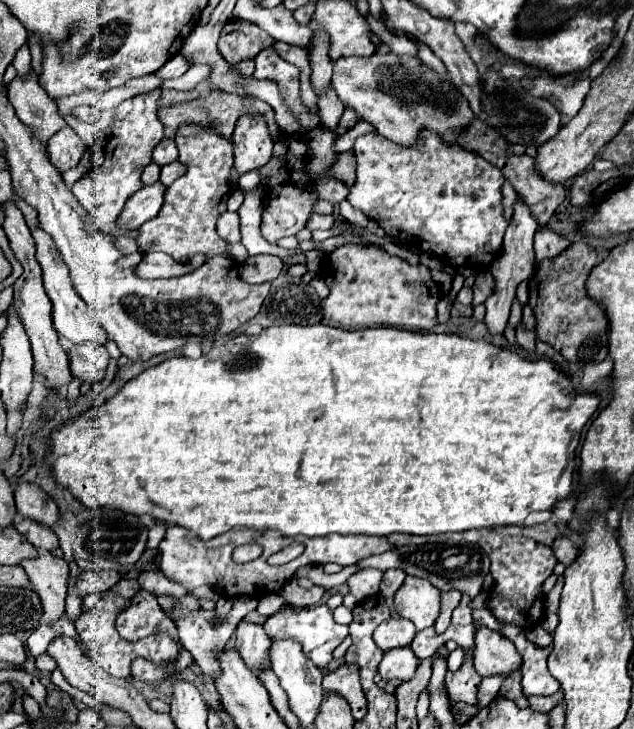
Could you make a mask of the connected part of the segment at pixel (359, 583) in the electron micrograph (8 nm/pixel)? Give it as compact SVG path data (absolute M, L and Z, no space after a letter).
M364 568L364 570L356 572L356 574L348 580L350 594L354 594L354 598L356 598L358 602L362 602L362 600L378 594L380 580L382 580L382 572L380 572L380 570Z

